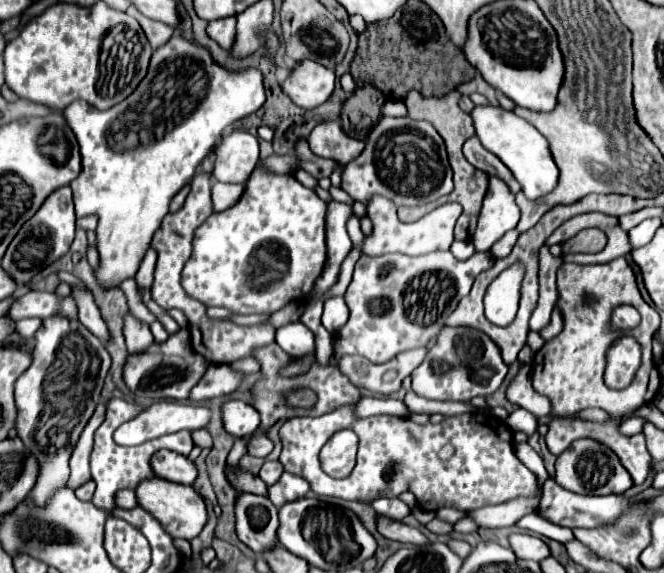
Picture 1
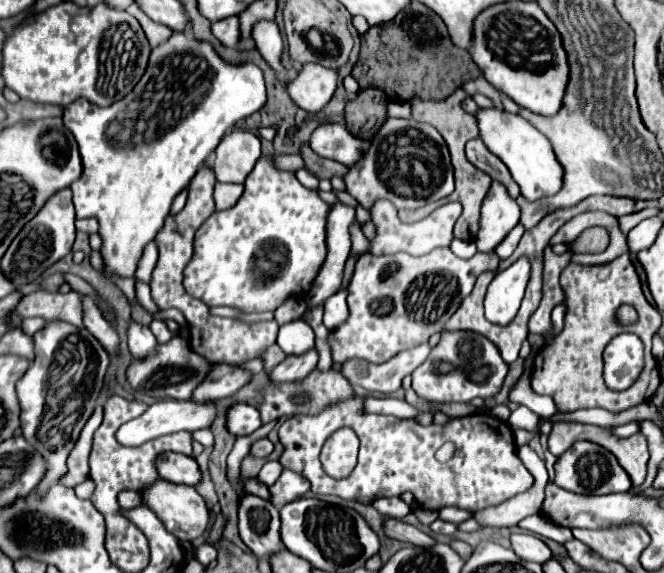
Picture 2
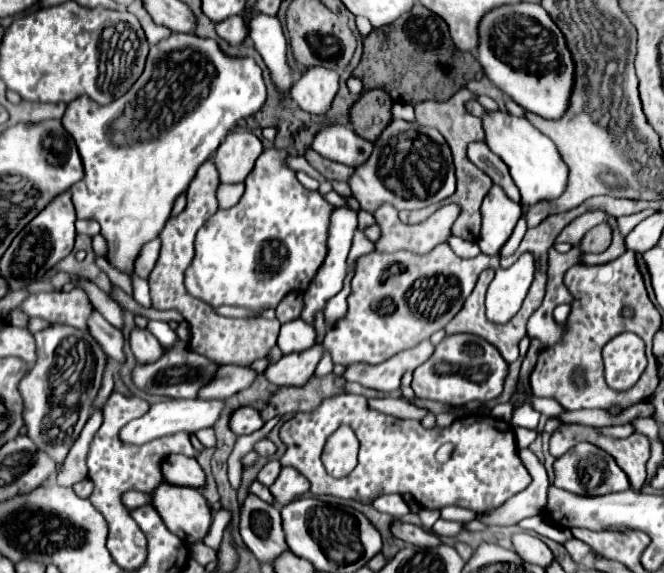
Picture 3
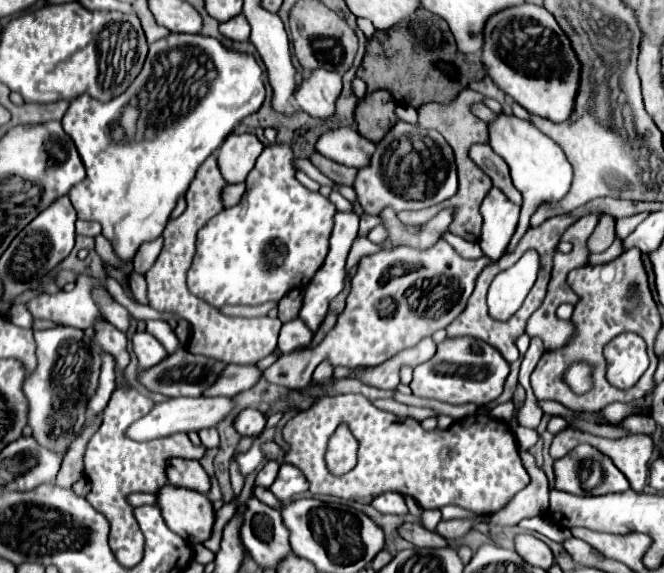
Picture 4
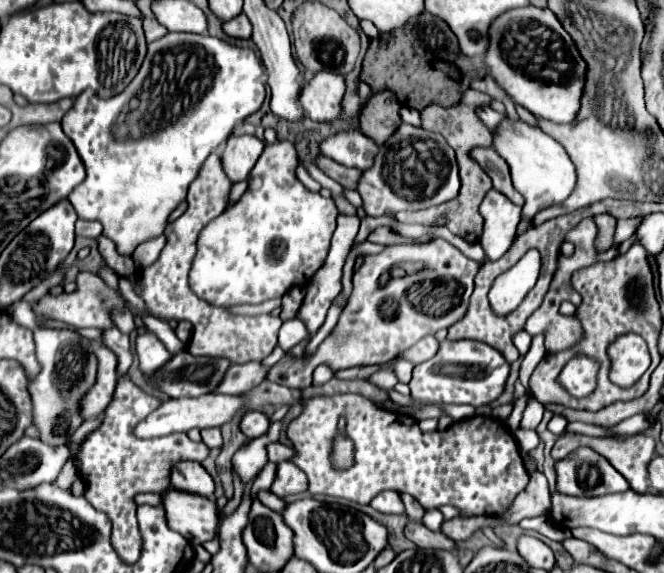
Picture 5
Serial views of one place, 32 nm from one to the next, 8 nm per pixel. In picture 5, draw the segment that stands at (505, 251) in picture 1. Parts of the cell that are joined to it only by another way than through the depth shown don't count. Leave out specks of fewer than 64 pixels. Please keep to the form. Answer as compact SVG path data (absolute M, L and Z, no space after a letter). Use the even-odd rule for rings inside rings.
M504 120L498 134L494 136L494 148L508 162L514 188L526 198L521 211L524 218L531 218L544 208L562 204L562 200L566 200L566 196L574 192L576 168L570 156L566 156L562 144L558 144L540 128L532 128L522 120Z

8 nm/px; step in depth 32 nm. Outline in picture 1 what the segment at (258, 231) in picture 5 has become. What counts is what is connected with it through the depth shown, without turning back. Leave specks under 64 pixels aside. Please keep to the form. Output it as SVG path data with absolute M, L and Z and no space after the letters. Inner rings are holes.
M258 164L246 182L242 198L232 208L214 212L196 228L192 256L182 270L182 288L202 304L222 306L234 314L272 314L290 300L306 302L326 262L326 208L328 204L314 190L294 180L294 174L276 174Z

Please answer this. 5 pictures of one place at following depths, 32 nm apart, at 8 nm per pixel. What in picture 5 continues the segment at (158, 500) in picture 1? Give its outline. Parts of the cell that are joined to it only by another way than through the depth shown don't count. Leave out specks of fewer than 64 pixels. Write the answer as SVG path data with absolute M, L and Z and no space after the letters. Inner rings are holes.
M168 490L162 496L168 526L180 532L192 546L200 546L218 536L220 510L216 500L204 496Z

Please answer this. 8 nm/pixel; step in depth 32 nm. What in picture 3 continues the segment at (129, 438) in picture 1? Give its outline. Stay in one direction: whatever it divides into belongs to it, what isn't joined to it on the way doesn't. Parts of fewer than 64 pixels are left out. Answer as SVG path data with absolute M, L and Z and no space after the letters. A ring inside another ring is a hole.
M168 398L168 400L162 400L158 404L152 404L152 408L132 420L130 424L126 424L120 432L122 440L124 442L132 442L132 444L144 444L144 442L150 442L154 438L162 438L162 436L170 436L170 434L176 434L176 432L198 432L202 428L210 428L216 424L216 420L220 418L220 414L224 412L226 408L226 402L224 400L202 400L202 398Z

